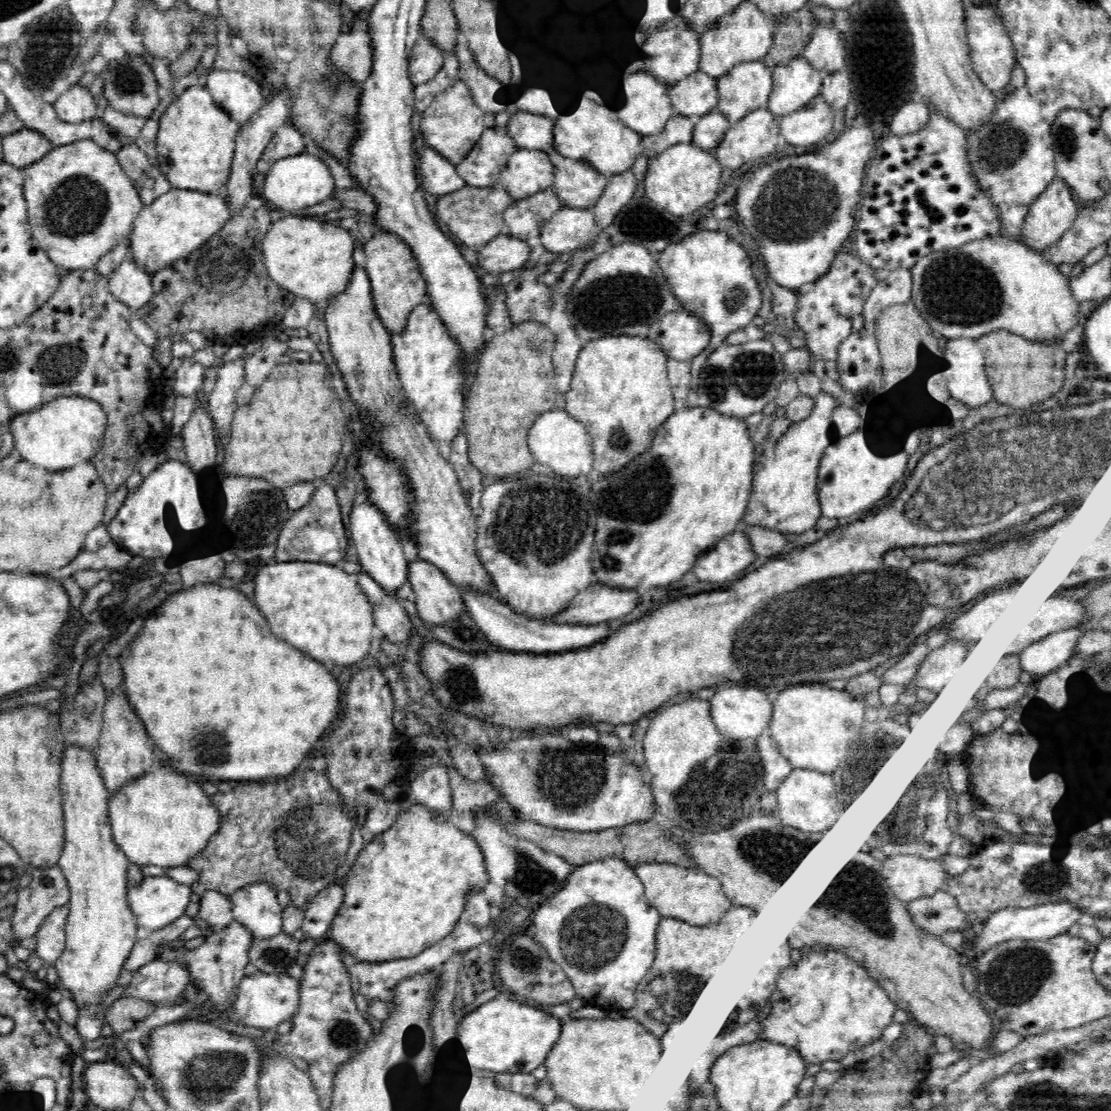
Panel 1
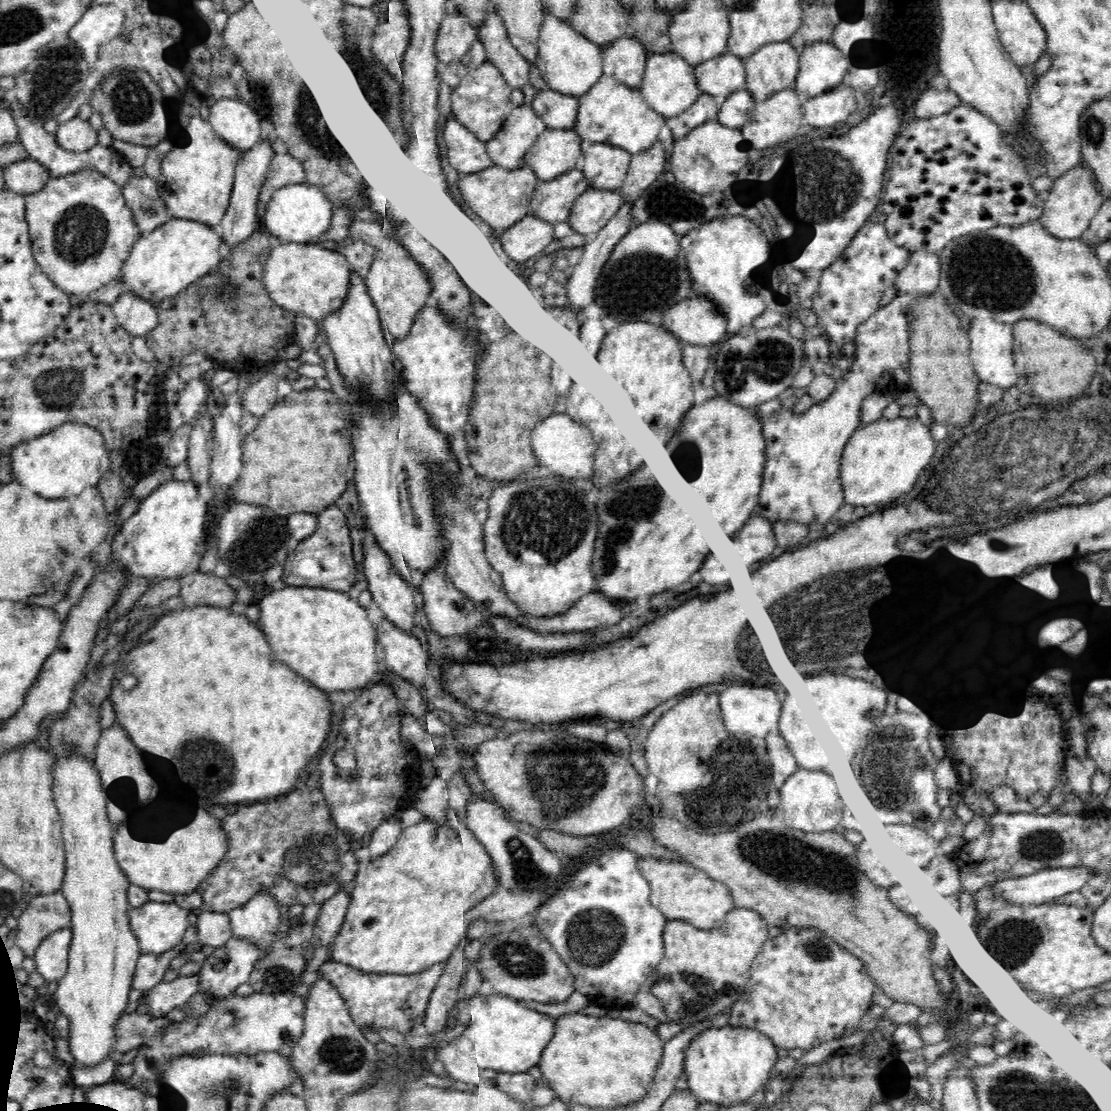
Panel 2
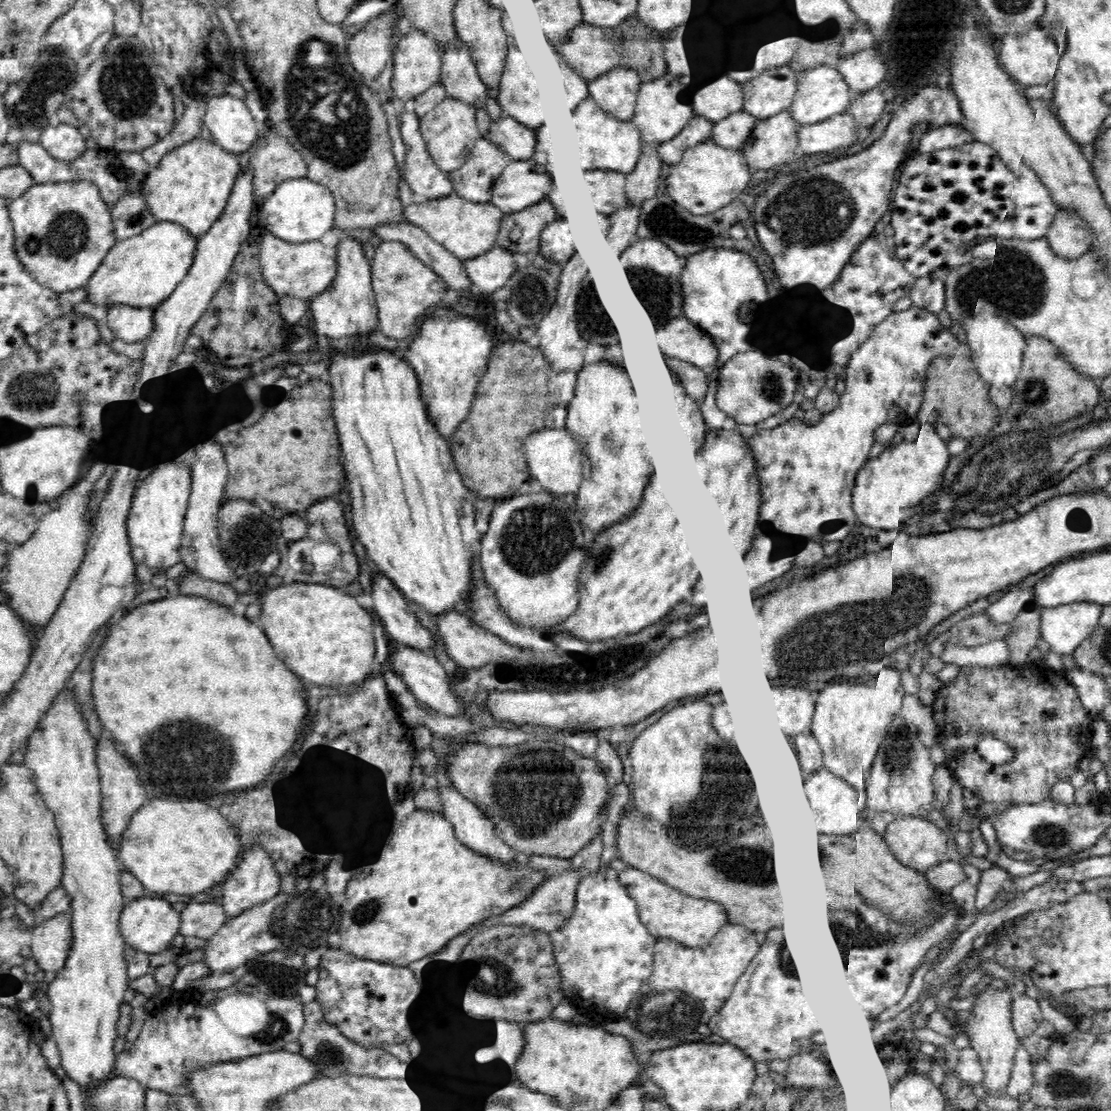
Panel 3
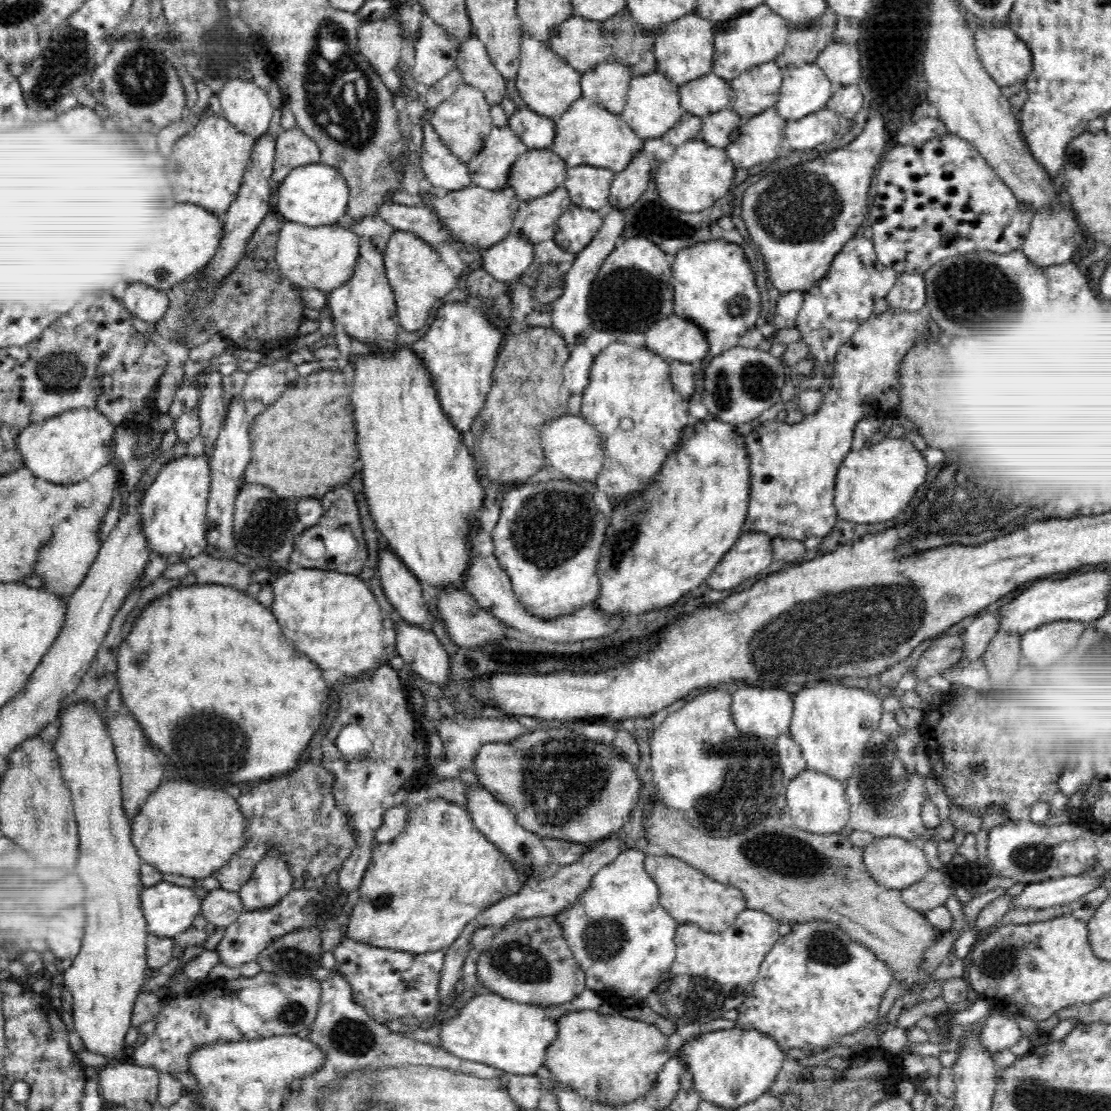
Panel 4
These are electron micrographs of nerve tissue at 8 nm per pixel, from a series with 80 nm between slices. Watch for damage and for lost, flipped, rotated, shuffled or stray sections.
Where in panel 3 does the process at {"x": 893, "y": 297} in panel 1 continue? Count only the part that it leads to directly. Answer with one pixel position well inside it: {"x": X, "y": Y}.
{"x": 930, "y": 293}

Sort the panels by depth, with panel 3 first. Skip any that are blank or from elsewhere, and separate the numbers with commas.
3, 4, 2, 1

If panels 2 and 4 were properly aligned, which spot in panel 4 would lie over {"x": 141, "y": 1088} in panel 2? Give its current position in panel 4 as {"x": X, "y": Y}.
{"x": 150, "y": 1070}

